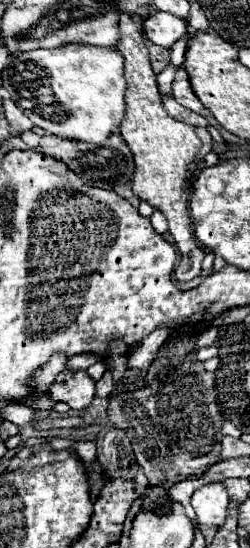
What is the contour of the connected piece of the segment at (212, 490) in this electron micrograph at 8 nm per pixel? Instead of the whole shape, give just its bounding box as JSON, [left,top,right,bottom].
[192,484,228,528]

